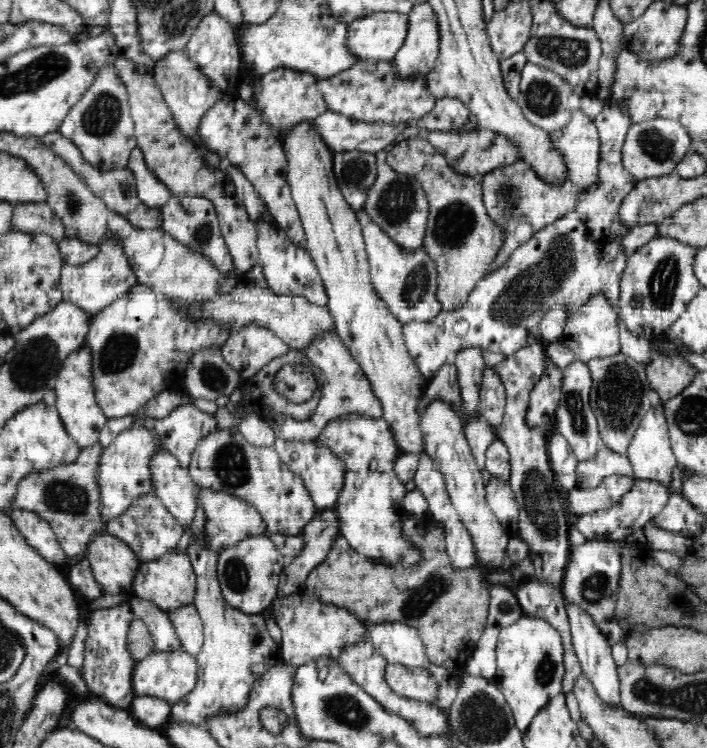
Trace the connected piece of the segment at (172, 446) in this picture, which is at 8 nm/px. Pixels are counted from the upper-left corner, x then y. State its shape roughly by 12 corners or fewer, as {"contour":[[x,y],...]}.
{"contour":[[187,403],[142,426],[185,469],[197,442],[219,430],[212,414]]}

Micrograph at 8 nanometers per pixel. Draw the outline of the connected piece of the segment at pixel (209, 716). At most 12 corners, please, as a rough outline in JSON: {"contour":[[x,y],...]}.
{"contour":[[195,538],[203,622],[195,687],[172,723],[206,729],[285,663],[263,613],[223,598],[218,555]]}

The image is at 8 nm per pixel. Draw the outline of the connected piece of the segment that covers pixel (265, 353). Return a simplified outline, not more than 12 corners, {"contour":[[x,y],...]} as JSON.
{"contour":[[255,324],[232,333],[221,352],[241,381],[291,349]]}

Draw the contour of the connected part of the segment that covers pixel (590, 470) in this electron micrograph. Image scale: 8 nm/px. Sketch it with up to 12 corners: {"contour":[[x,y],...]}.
{"contour":[[600,444],[579,461],[580,489],[596,488],[607,476],[634,476],[626,456]]}

